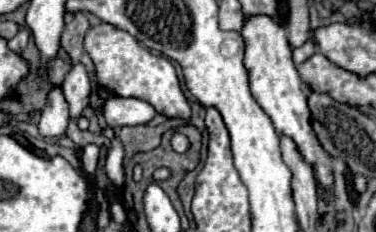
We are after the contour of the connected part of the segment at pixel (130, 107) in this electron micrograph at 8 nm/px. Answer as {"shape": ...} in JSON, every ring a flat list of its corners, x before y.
{"shape":[[113,96,113,98,105,100,105,104,101,106,101,114,111,128,117,128,117,126,147,124,157,112,153,106,149,106,147,102,143,102,139,98]]}

